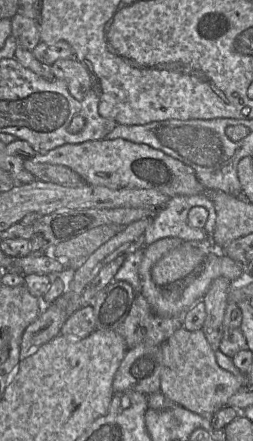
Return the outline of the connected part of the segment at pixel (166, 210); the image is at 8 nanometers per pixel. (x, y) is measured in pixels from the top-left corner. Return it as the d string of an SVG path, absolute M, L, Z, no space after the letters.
M187 205L163 207L151 216L151 222L144 232L145 246L160 239L176 237L184 241L201 241L210 239L203 229L188 225L188 214L192 208Z

